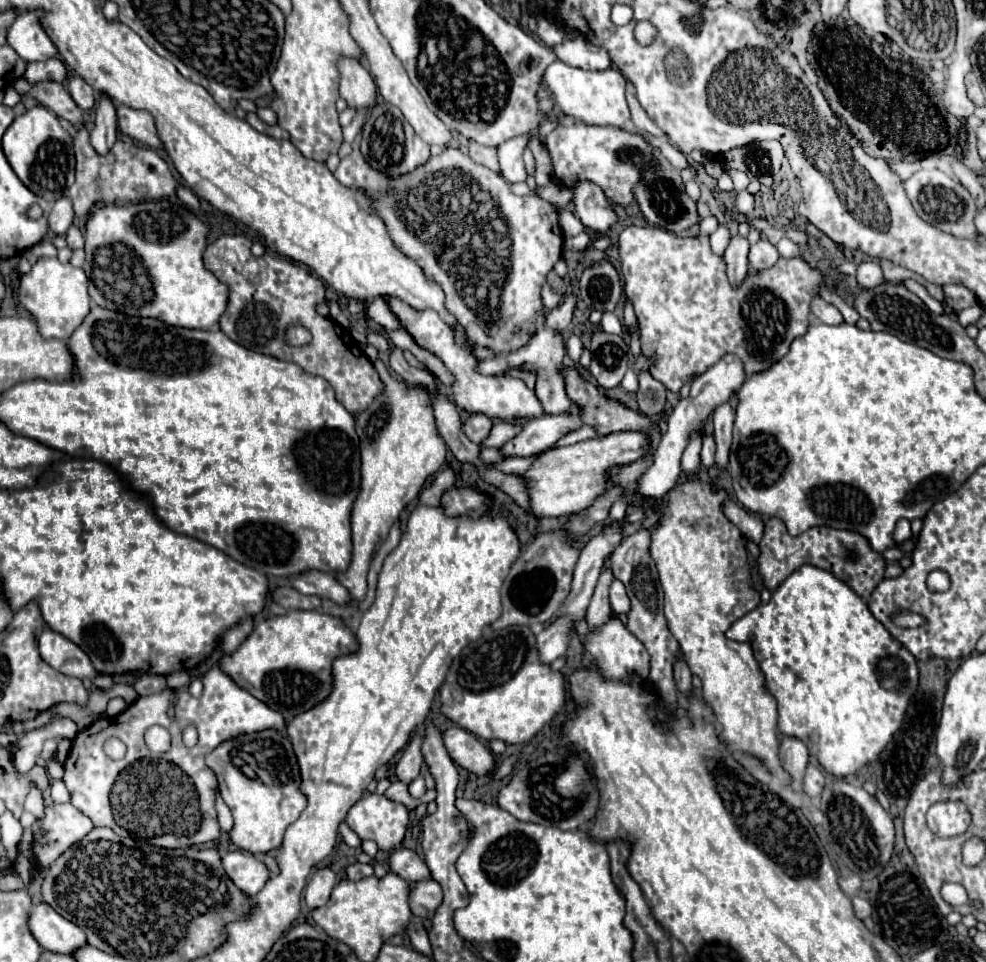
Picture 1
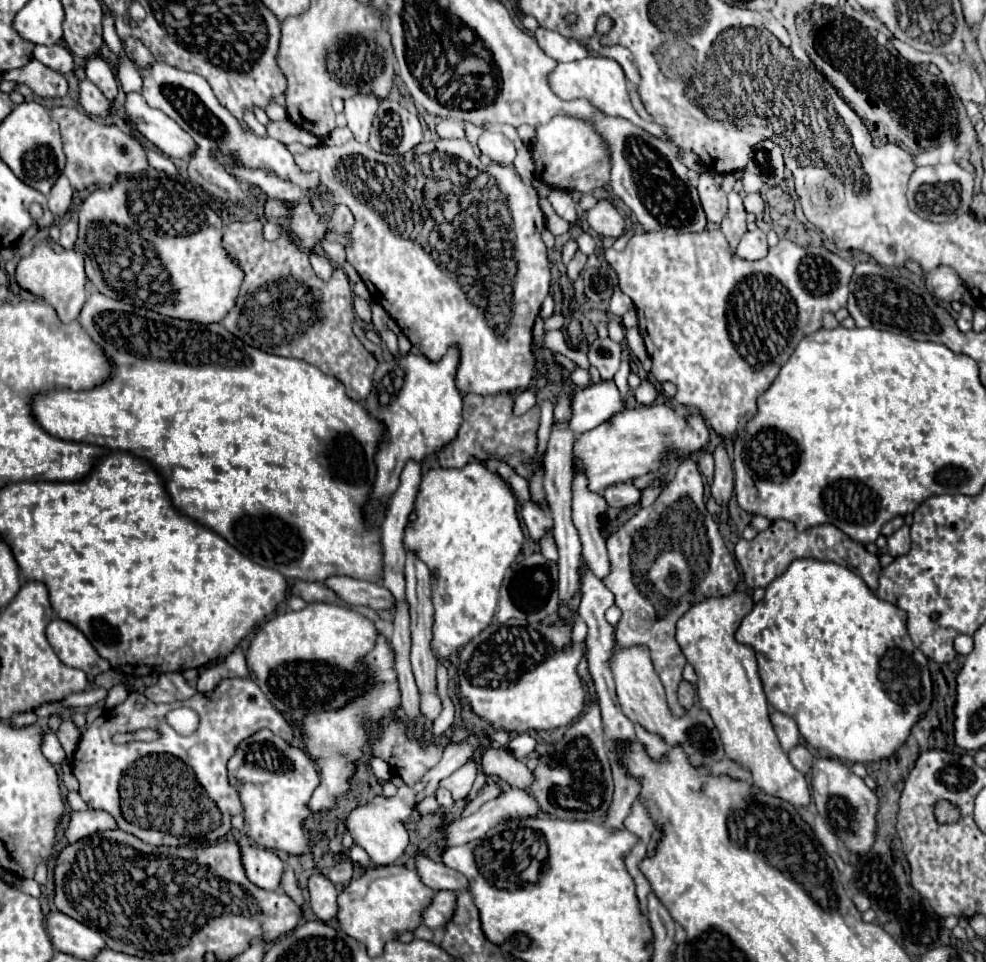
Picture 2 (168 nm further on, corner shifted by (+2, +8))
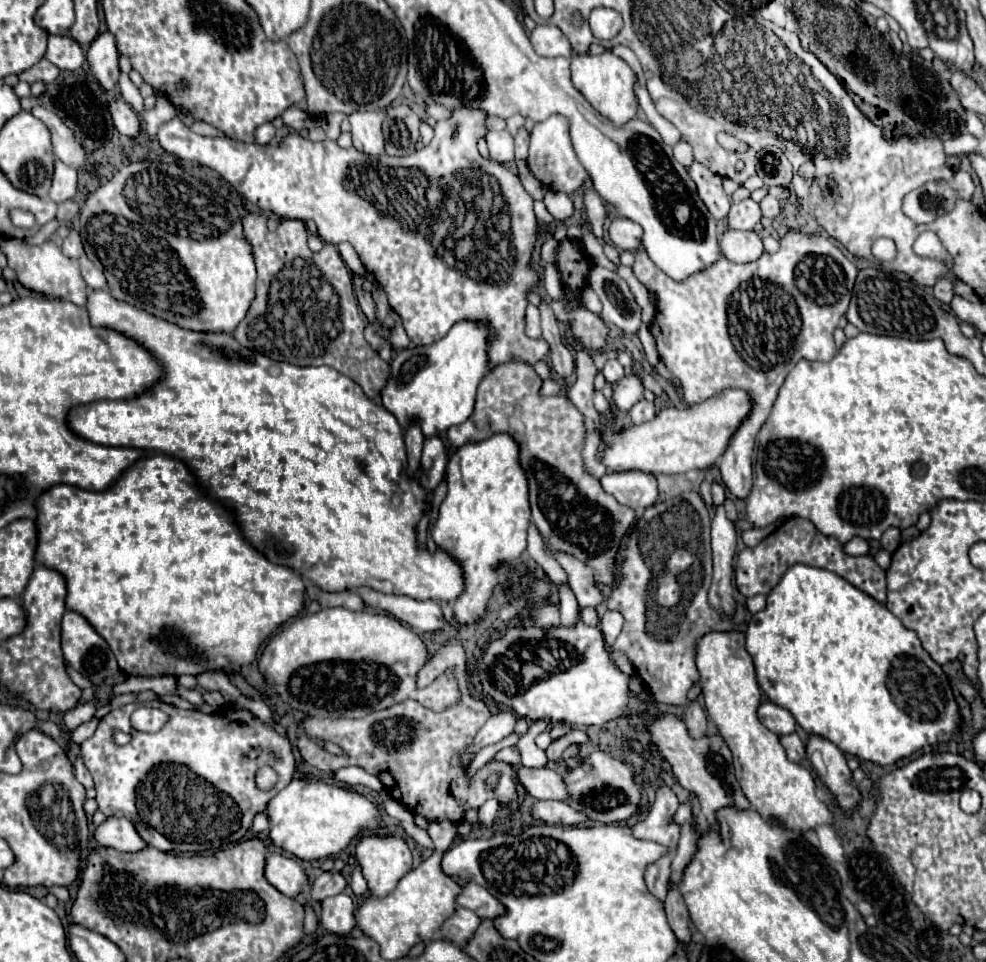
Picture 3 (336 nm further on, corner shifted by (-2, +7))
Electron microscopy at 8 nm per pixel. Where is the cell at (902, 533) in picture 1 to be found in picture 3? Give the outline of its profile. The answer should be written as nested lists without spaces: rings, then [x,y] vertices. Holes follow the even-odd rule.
[[[889,528],[883,532],[883,538],[879,540],[881,546],[887,550],[887,552],[895,552],[897,546],[901,544],[901,530],[899,528]]]

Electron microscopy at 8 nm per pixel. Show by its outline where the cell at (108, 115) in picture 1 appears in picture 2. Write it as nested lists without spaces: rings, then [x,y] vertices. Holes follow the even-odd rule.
[[[93,57],[87,61],[87,67],[85,67],[85,73],[87,73],[87,79],[91,83],[95,83],[99,87],[99,91],[107,97],[107,101],[113,101],[117,97],[117,77],[113,75],[111,67],[107,61],[103,61],[101,57]]]

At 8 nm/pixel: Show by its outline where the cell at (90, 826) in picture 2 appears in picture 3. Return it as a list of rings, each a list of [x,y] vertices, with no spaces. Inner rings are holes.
[[[107,818],[97,828],[95,838],[101,846],[111,846],[119,852],[139,852],[147,848],[147,842],[143,842],[127,818]]]

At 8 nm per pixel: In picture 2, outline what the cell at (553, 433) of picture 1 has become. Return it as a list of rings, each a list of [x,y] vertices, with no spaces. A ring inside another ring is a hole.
[[[613,381],[589,385],[577,391],[571,401],[571,431],[585,433],[617,411],[621,411],[621,397]]]

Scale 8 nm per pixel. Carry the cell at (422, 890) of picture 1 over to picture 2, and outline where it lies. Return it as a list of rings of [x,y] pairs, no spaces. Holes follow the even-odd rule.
[[[435,891],[431,905],[423,909],[423,923],[431,929],[443,929],[445,923],[451,919],[455,909],[455,893],[451,891]]]

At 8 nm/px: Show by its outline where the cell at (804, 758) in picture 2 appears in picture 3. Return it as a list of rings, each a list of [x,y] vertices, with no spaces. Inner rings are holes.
[[[795,732],[779,736],[779,742],[785,748],[785,754],[791,762],[801,762],[805,758],[805,744],[801,742],[801,738]]]

